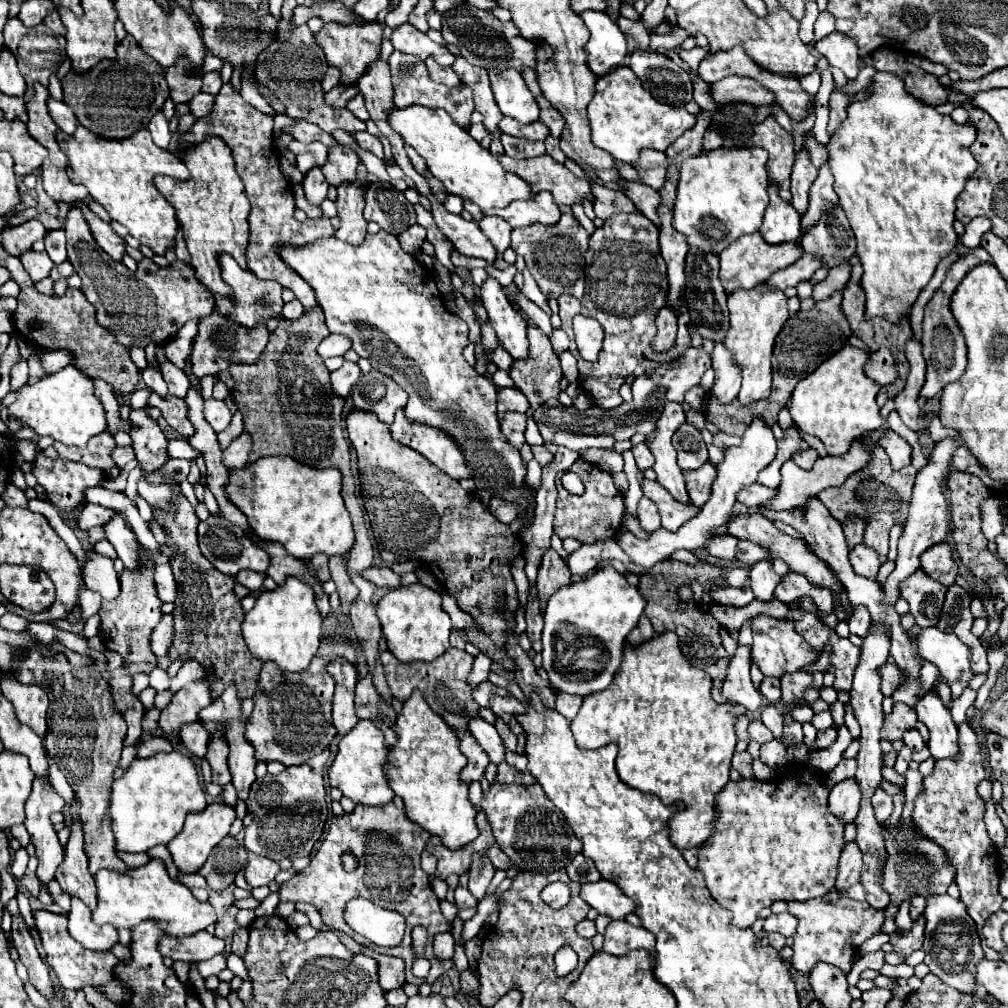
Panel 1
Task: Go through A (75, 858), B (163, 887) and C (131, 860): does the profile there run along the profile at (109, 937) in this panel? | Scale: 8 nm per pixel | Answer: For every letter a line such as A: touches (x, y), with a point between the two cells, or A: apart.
A: touches (82, 901)
B: touches (102, 924)
C: apart

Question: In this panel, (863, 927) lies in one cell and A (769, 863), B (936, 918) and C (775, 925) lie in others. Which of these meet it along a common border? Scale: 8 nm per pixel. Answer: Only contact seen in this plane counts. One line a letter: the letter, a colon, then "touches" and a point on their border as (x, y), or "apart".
A: touches (805, 899)
B: apart
C: touches (796, 919)

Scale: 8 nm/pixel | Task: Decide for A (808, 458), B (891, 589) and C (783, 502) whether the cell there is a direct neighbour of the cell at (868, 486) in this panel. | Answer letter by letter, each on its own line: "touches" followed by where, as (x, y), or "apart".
A: apart
B: touches (910, 497)
C: touches (834, 486)

